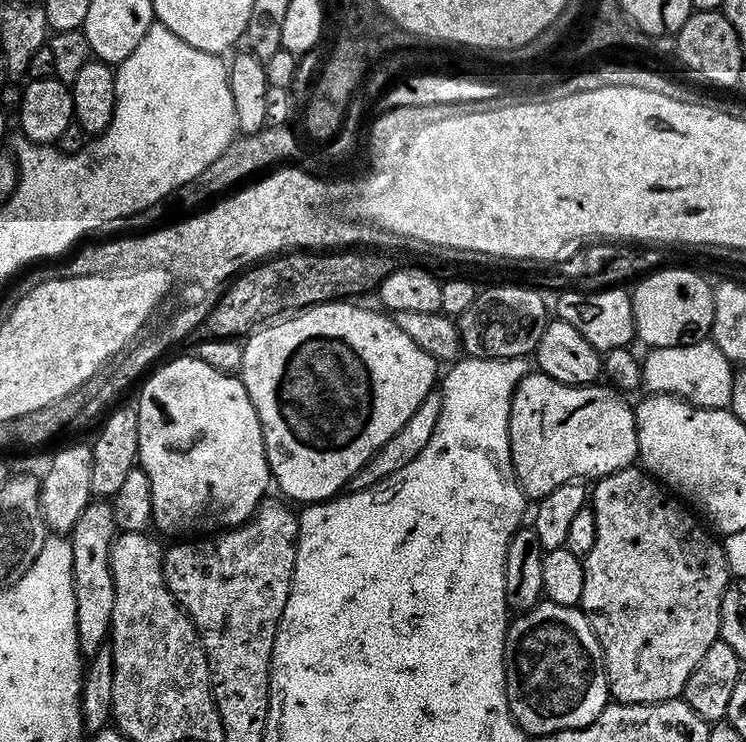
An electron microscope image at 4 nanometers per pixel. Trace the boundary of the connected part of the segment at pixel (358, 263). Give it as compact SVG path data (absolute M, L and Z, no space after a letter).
M340 250L335 254L284 254L279 258L269 259L259 266L245 271L227 289L229 292L216 300L216 309L210 314L208 320L198 327L194 335L195 339L203 342L205 340L240 338L240 335L243 337L245 334L251 333L257 326L267 325L285 314L296 314L301 310L307 310L314 304L336 302L341 298L360 298L356 296L364 296L367 292L375 293L379 289L380 283L386 278L390 278L390 274L395 272L398 267L397 261L394 262L390 257L379 256L379 254L381 253L376 250Z

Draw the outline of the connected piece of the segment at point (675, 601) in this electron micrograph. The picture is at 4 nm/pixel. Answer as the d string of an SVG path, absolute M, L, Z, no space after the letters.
M636 466L623 468L621 472L606 477L599 481L590 492L590 508L596 514L596 541L587 556L583 557L582 560L584 585L582 586L582 598L579 607L584 615L588 617L598 642L604 648L604 669L608 675L608 691L611 699L621 704L661 704L667 700L681 699L690 678L694 674L694 670L698 670L702 658L706 658L706 650L710 650L710 646L714 646L720 640L722 602L730 587L728 557L725 549L721 545L719 548L704 533L705 525L703 523L700 525L694 517L687 516L679 508L681 505L675 499L672 499L673 501L668 499L672 499L669 493L647 472Z

